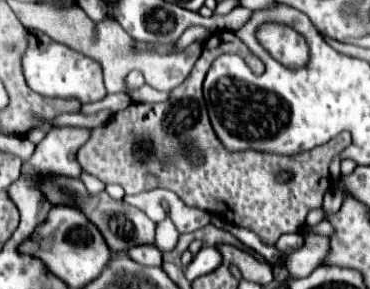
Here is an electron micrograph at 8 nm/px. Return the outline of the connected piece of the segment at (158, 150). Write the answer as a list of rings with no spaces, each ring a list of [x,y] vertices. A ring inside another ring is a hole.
[[[203,51],[203,57],[195,63],[185,83],[175,87],[167,101],[155,105],[131,103],[127,109],[113,115],[105,127],[93,129],[91,139],[79,149],[77,159],[83,171],[103,179],[105,183],[123,185],[129,195],[157,187],[171,189],[189,207],[209,211],[231,225],[251,229],[253,233],[259,233],[265,245],[275,245],[283,233],[299,233],[305,223],[305,215],[311,209],[321,207],[323,195],[331,187],[329,163],[351,145],[351,135],[347,131],[339,133],[335,139],[315,147],[313,151],[289,157],[253,149],[241,153],[225,151],[207,115],[201,91],[205,73],[207,53]],[[189,141],[205,155],[205,163],[199,167],[191,165],[183,155],[183,147]],[[281,169],[293,171],[293,179],[289,183],[279,185],[275,181],[275,173]],[[259,181],[267,181],[267,185],[259,187]]]

